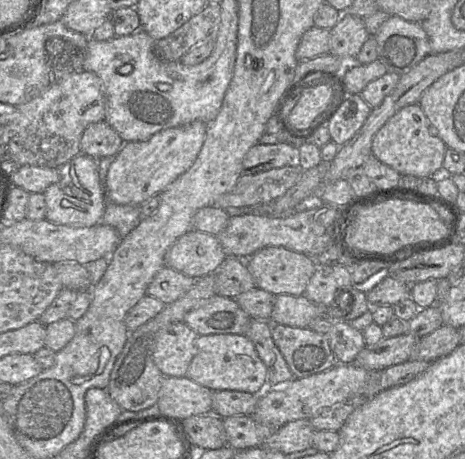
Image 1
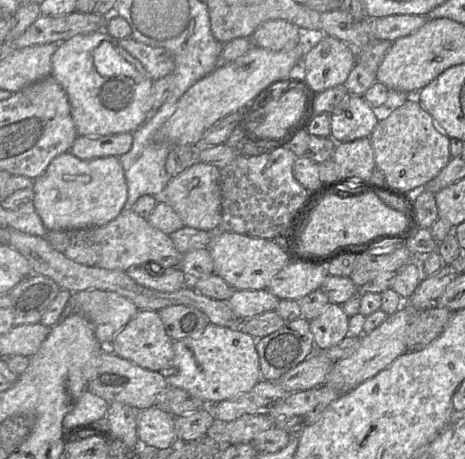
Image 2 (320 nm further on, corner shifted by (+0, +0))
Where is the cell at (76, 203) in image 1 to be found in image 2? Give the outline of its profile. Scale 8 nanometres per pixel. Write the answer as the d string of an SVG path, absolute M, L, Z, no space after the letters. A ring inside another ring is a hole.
M67 151L52 159L33 183L33 204L47 231L105 225L120 214L127 201L124 170L115 156L82 160Z

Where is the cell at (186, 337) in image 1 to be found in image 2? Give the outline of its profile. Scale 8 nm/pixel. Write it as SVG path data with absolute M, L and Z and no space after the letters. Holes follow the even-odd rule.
M139 310L103 348L151 371L165 372L174 358L174 341L166 333L158 312L153 310Z

